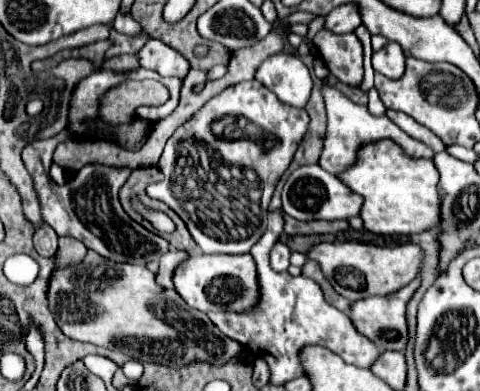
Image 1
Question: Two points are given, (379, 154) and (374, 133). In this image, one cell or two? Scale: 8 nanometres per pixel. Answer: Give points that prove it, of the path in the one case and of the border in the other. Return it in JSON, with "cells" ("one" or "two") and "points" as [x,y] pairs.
{"cells":"two","points":[[365,149],[370,147],[371,144],[379,144],[383,140],[390,140],[401,148],[401,152],[404,152],[405,156],[419,160]]}

